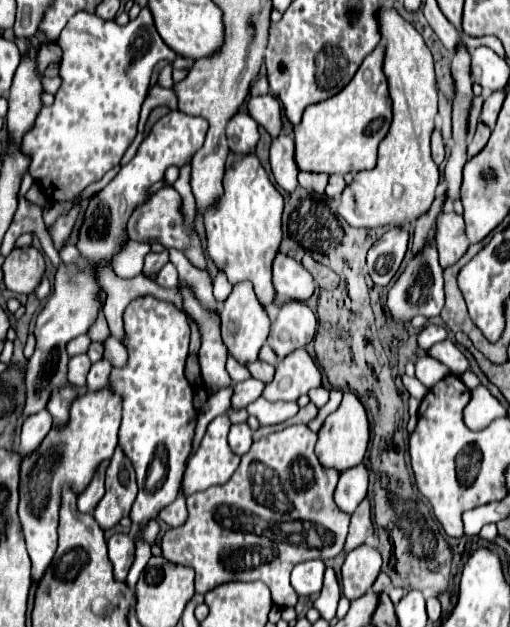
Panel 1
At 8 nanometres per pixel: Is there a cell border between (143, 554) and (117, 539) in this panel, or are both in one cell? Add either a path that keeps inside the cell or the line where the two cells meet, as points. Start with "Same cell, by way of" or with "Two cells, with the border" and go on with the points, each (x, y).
Two cells, with the border (125, 582), (128, 572), (135, 559), (134, 541)

